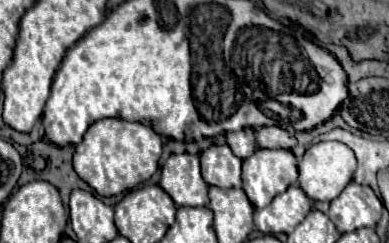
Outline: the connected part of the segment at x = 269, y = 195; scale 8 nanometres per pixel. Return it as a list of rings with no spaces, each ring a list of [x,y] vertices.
[[[258,148],[242,162],[244,192],[256,208],[264,208],[298,178],[296,158],[290,150]]]

